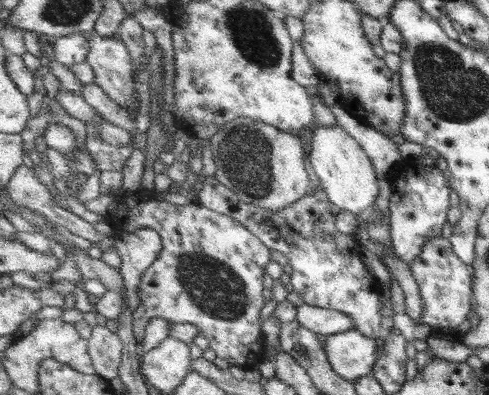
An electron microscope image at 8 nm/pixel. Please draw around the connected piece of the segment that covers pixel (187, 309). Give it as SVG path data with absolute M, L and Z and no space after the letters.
M140 192L118 198L118 202L111 208L109 218L117 233L153 228L161 234L164 243L163 252L145 272L138 290L141 302L134 313L133 327L141 343L145 340L153 318L163 317L173 323L196 324L210 342L210 348L232 365L240 367L259 362L259 356L266 352L269 345L264 323L261 322L261 312L266 304L263 292L267 266L273 262L271 248L261 238L245 227L243 222L210 210L196 201L187 206L175 206L173 202L164 202L158 197L145 198L145 194Z

